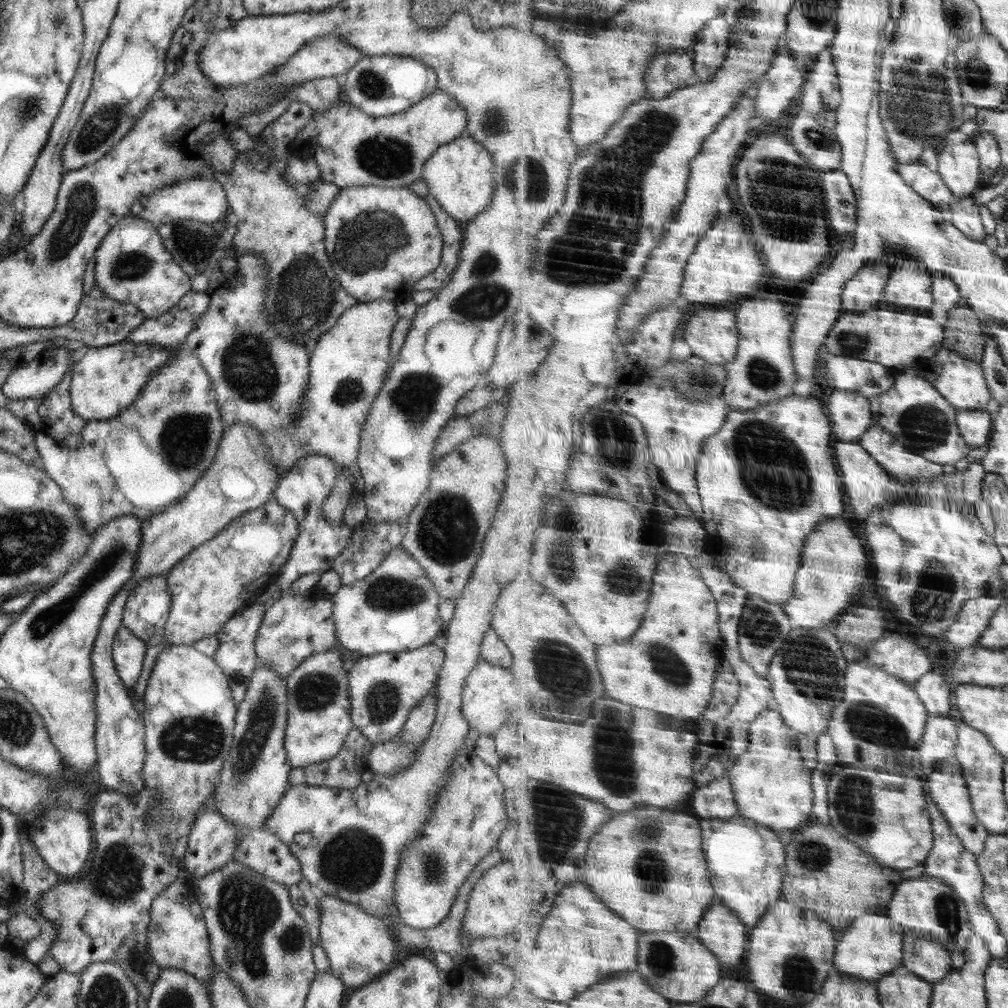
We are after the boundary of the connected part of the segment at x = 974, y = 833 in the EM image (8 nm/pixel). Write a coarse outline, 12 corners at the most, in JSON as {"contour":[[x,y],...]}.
{"contour":[[954,757],[929,778],[932,800],[968,851],[991,834],[974,812],[963,764]]}

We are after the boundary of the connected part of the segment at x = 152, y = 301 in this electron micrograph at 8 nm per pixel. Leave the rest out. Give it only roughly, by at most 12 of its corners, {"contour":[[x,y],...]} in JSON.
{"contour":[[118,222],[96,249],[96,285],[146,318],[192,291],[152,227],[148,262],[120,252]]}

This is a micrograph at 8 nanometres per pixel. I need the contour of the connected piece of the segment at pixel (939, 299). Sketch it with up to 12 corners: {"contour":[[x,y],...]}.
{"contour":[[935,274],[932,315],[945,324],[963,305],[960,285]]}

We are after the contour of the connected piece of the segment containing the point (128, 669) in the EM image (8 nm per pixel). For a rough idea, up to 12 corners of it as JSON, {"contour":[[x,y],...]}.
{"contour":[[124,624],[112,658],[120,680],[132,690],[148,645]]}

